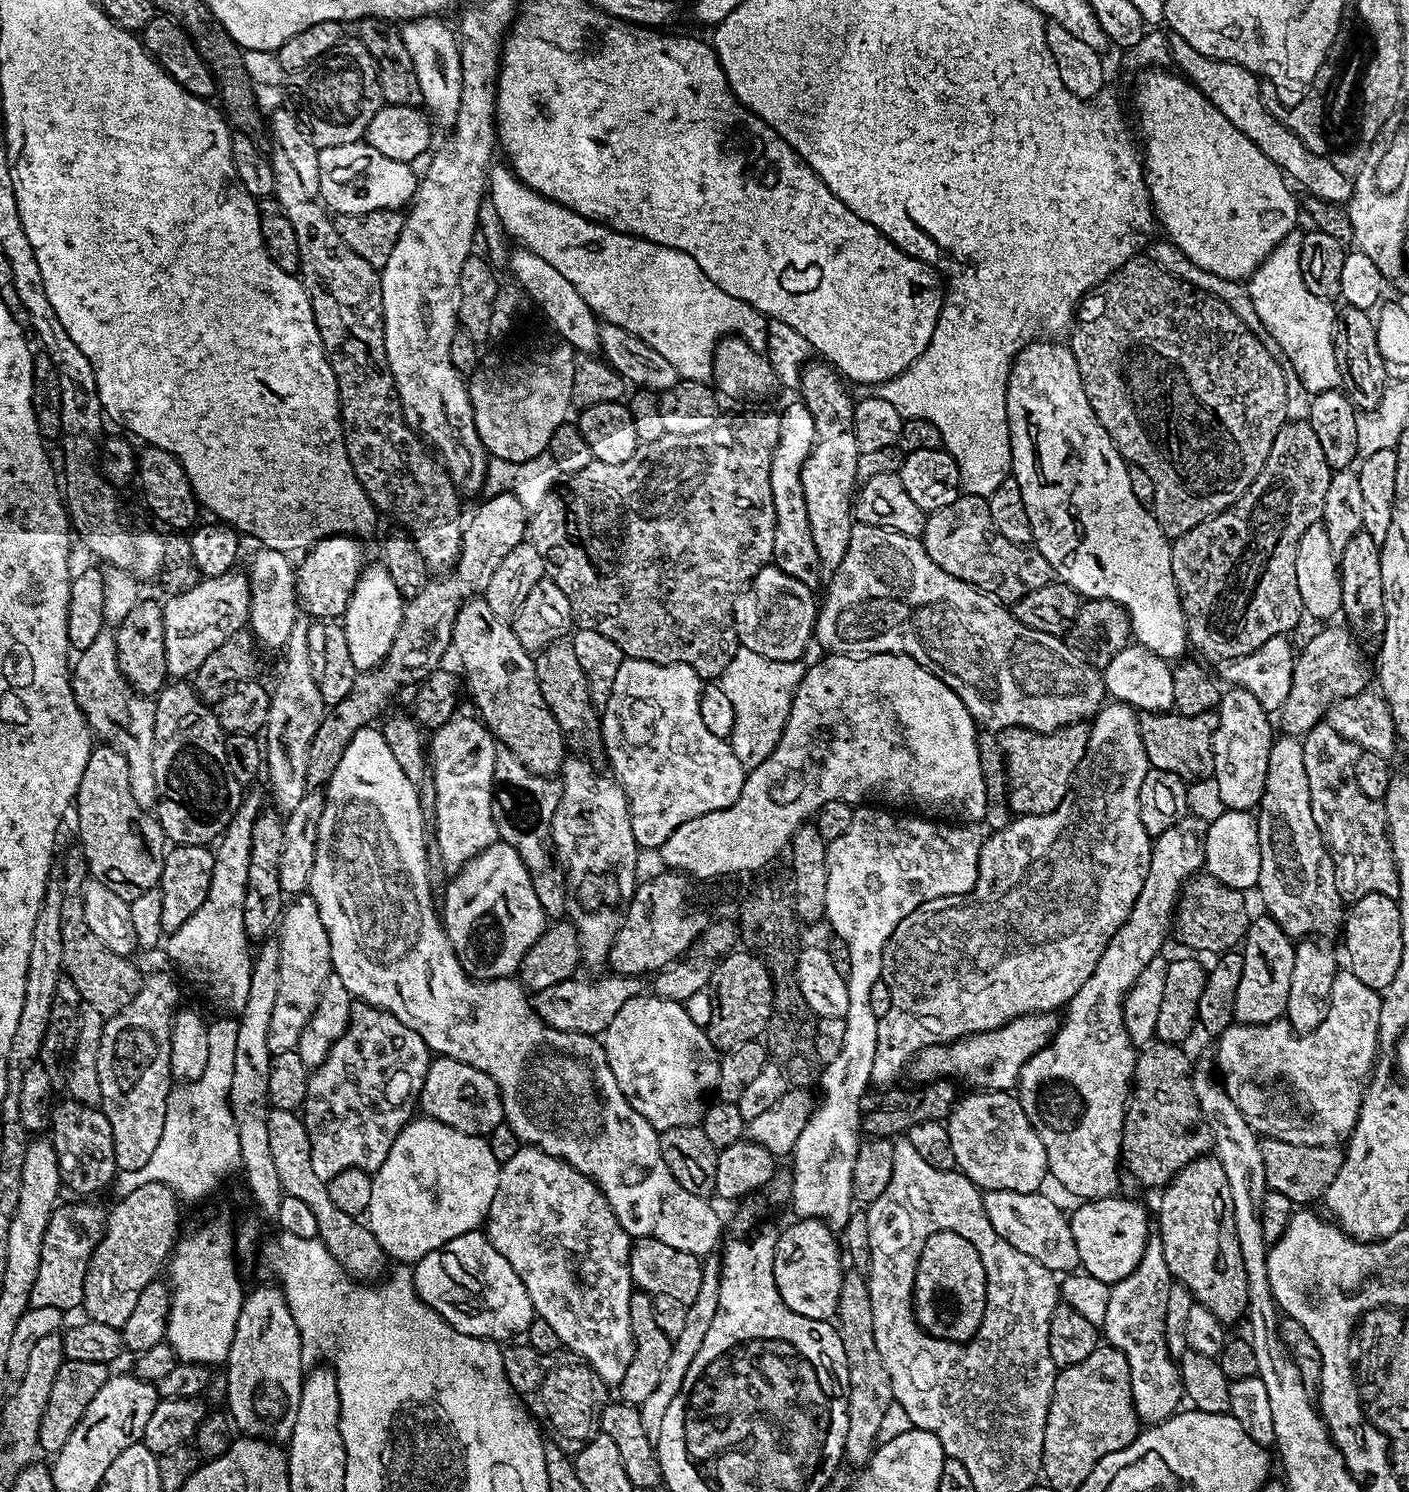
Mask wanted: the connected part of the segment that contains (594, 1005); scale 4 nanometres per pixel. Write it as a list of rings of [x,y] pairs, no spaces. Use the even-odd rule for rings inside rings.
[[[607,974],[601,980],[580,980],[573,978],[563,980],[546,990],[535,993],[534,1007],[537,1016],[551,1028],[557,1028],[563,1032],[581,1032],[587,1036],[603,1034],[614,1022],[614,1014],[622,1010],[630,998],[641,995],[645,991],[646,984],[643,979],[634,976],[617,976]]]

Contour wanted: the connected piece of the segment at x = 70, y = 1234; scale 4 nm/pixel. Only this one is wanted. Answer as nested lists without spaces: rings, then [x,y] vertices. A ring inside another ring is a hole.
[[[80,1202],[84,1204],[64,1204],[61,1203],[52,1212],[50,1222],[46,1226],[46,1238],[42,1238],[42,1258],[38,1262],[38,1278],[34,1278],[34,1290],[30,1290],[29,1305],[33,1308],[38,1306],[54,1306],[61,1314],[68,1314],[71,1308],[79,1309],[84,1303],[84,1287],[86,1286],[86,1270],[90,1266],[90,1258],[96,1249],[96,1243],[104,1237],[104,1223],[108,1220],[108,1208],[100,1204],[88,1204],[92,1202]]]

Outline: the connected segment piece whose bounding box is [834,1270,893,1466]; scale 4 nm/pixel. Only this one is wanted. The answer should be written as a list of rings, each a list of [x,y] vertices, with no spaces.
[[[845,1271],[834,1320],[842,1338],[842,1350],[846,1350],[848,1367],[848,1429],[844,1460],[863,1466],[872,1459],[878,1447],[876,1440],[882,1417],[893,1401],[890,1374],[886,1374],[882,1354],[878,1354],[878,1342],[874,1342],[874,1310],[870,1306],[870,1290],[863,1271]]]

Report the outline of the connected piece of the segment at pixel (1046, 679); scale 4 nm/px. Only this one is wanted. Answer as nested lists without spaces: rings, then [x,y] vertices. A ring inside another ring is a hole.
[[[859,522],[853,523],[850,530],[850,544],[846,546],[846,556],[842,558],[838,570],[831,573],[829,580],[832,581],[828,584],[828,593],[825,594],[824,600],[822,596],[822,603],[816,614],[815,643],[818,642],[822,647],[828,648],[824,650],[832,654],[895,652],[914,658],[914,662],[918,662],[926,670],[930,670],[930,674],[934,674],[942,682],[946,682],[946,686],[950,686],[950,690],[954,690],[954,694],[958,694],[958,698],[962,698],[966,710],[981,729],[1029,728],[1035,732],[1053,732],[1068,724],[1078,724],[1095,717],[1105,703],[1106,689],[1101,669],[1094,667],[1091,661],[1085,659],[1067,639],[1059,640],[1055,631],[1043,632],[1042,630],[1030,630],[1030,626],[1022,626],[1022,622],[1015,620],[1011,611],[1001,601],[989,596],[987,592],[981,592],[972,584],[954,578],[954,574],[946,574],[946,570],[942,570],[942,566],[938,566],[938,562],[930,559],[923,543],[915,536],[903,536],[897,532],[890,532],[886,528],[875,528]],[[876,544],[892,544],[892,568],[896,568],[896,572],[892,572],[892,576],[900,576],[900,584],[912,584],[912,608],[908,608],[908,604],[900,604],[900,600],[892,600],[892,604],[884,604],[884,600],[876,600],[876,580],[880,580],[880,568],[876,568],[876,564],[880,564],[880,560],[876,560]]]

